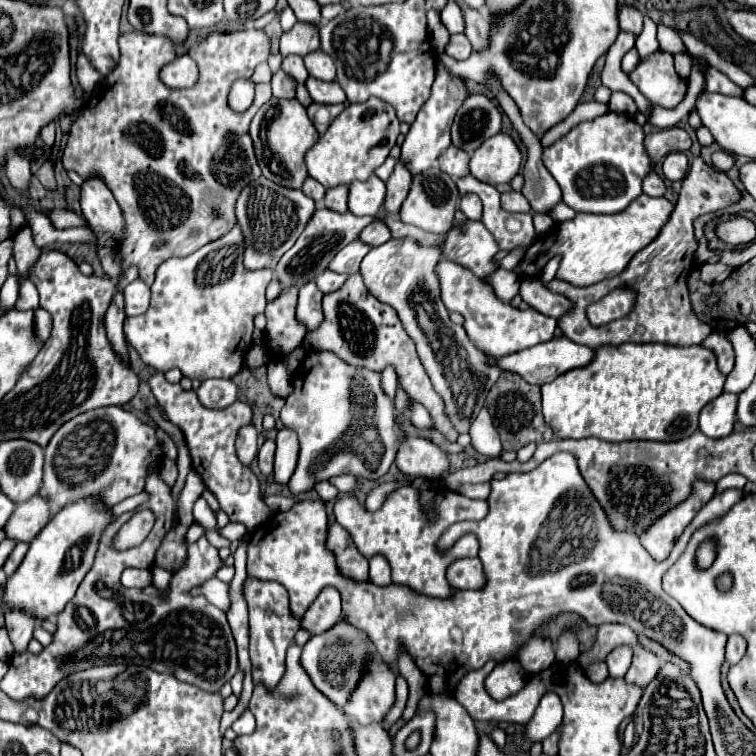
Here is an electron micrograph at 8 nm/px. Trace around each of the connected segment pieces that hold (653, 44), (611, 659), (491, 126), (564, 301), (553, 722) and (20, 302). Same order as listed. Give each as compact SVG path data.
M645 17L645 27L643 27L643 31L641 31L639 39L635 41L635 47L637 47L637 51L639 51L639 57L641 57L641 59L647 59L647 57L651 57L653 53L657 53L657 51L659 51L657 25L655 25L649 17Z
M619 646L615 648L606 658L605 662L608 665L611 677L625 677L627 669L631 665L633 651L629 646Z
M467 97L451 127L453 145L473 153L485 139L501 131L501 113L489 97Z
M527 277L521 281L521 297L523 301L527 301L533 309L541 311L543 315L549 317L563 317L567 311L573 311L573 301L567 299L565 295L559 293L551 293L549 289L545 289L545 285L537 279L537 277Z
M545 693L535 709L533 719L527 723L527 737L531 741L543 741L563 721L563 703L557 693Z
M23 281L19 289L19 299L15 303L15 309L25 311L25 309L37 309L39 307L39 295L37 289L31 281Z

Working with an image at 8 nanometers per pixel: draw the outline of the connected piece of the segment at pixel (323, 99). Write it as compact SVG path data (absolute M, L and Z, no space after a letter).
M315 77L307 79L307 91L311 93L311 99L315 103L323 103L323 105L335 105L335 103L345 103L345 93L339 87L337 81L331 83L323 83Z

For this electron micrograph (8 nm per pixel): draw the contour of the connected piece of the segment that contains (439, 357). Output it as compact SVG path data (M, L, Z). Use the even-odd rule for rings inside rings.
M389 239L387 243L373 247L361 261L361 275L371 295L391 305L407 335L417 345L417 355L431 377L431 383L445 401L445 415L457 429L467 433L475 415L483 409L489 389L495 385L503 369L489 365L483 355L469 339L461 325L451 323L449 311L439 299L439 283L435 283L435 263L441 259L441 249L419 247L413 239Z

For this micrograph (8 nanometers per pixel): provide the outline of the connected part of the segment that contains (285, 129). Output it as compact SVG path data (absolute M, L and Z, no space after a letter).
M271 99L269 103L263 105L263 117L267 119L267 131L265 131L265 139L267 139L267 147L271 151L269 153L259 153L259 119L257 115L251 121L251 139L253 139L253 147L255 147L255 155L259 161L259 167L263 171L263 175L283 187L289 189L301 189L303 181L307 179L307 169L305 169L305 153L315 145L315 141L319 139L319 133L315 131L313 123L307 117L305 107L297 101L297 99Z

